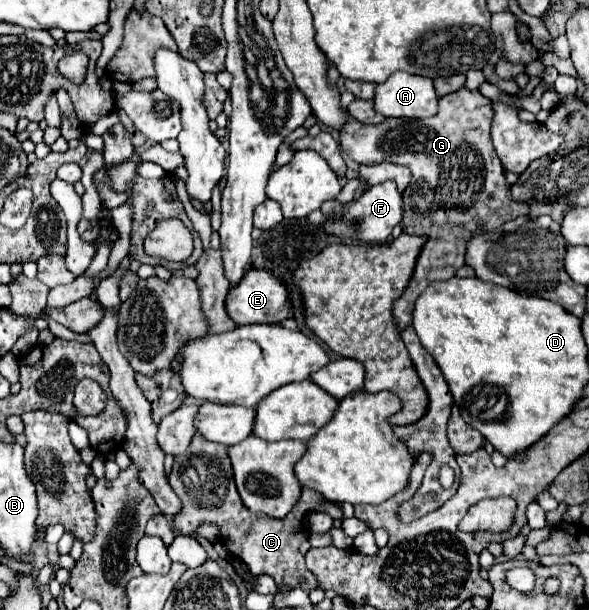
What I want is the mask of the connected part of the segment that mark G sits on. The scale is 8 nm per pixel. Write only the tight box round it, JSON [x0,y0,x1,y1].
[339,90,529,330]

